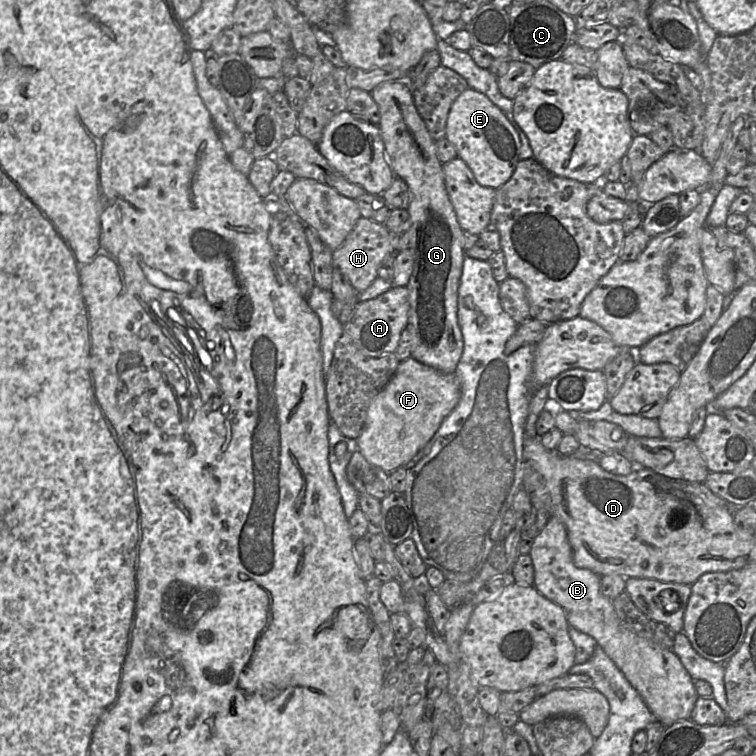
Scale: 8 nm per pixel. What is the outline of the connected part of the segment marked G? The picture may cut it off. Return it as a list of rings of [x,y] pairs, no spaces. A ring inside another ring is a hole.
[[[405,80],[387,81],[376,86],[370,94],[379,109],[377,126],[388,162],[395,176],[406,182],[411,193],[407,210],[414,269],[407,285],[410,306],[406,326],[412,337],[411,356],[440,372],[452,374],[464,347],[457,316],[458,288],[465,258],[463,230],[445,187],[435,141],[415,107],[411,87]]]

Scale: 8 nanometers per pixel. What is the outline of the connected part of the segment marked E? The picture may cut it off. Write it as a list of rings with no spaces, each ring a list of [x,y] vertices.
[[[470,87],[451,105],[445,138],[455,147],[457,157],[467,164],[477,182],[484,187],[499,189],[511,178],[520,161],[520,138],[510,121],[485,94]]]

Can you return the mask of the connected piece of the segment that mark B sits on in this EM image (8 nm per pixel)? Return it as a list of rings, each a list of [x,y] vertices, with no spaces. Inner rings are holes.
[[[551,517],[533,539],[529,555],[534,567],[533,586],[563,608],[571,627],[595,639],[639,693],[654,718],[665,727],[690,719],[699,695],[679,657],[672,650],[638,636],[620,622],[612,600],[601,593],[600,576],[575,566],[566,528],[557,517]]]

